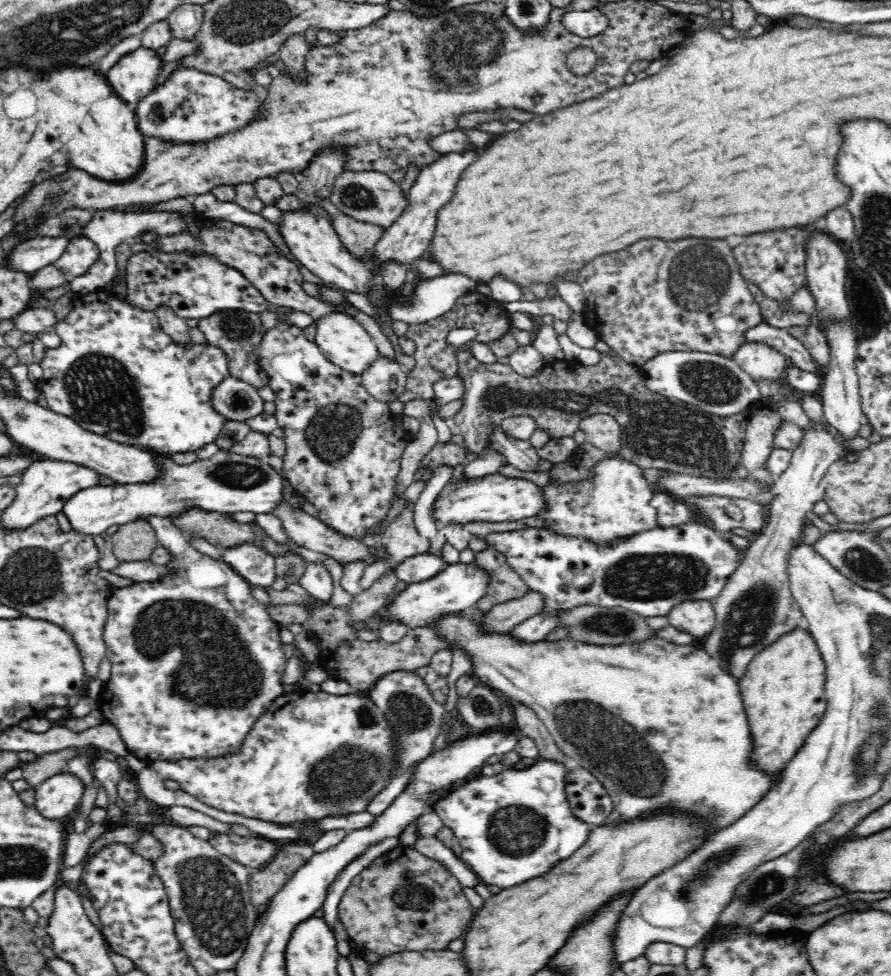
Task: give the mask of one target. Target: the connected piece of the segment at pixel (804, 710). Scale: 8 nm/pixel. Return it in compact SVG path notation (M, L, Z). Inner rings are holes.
M794 627L787 633L781 634L772 645L760 651L760 654L754 655L754 662L750 662L746 674L740 678L740 690L744 696L746 714L752 726L752 734L754 734L756 762L764 770L774 772L774 770L784 768L790 762L790 758L802 748L809 732L814 726L818 726L827 707L825 682L825 662L808 629Z

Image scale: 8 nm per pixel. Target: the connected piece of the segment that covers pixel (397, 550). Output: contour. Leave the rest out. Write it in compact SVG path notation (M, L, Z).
M414 481L402 494L402 510L400 514L385 528L381 542L385 545L386 556L383 559L371 564L365 570L363 578L360 580L362 592L369 590L377 581L380 581L388 571L392 570L397 564L400 564L405 558L418 554L429 553L430 543L426 538L422 538L414 525L415 504L423 491L425 485L423 481Z

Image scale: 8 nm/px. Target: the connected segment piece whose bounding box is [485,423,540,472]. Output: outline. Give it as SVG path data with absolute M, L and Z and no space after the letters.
M494 423L485 434L485 448L491 448L493 452L504 457L506 464L512 464L524 472L539 471L537 462L540 457L536 454L537 450L530 444L530 441L510 436L510 433L504 431L500 423Z

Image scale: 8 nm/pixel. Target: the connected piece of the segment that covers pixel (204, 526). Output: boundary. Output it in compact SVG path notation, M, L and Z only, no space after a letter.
M195 509L181 516L180 519L172 519L172 522L187 536L200 533L205 541L214 546L223 546L223 549L229 549L244 542L253 542L253 544L259 542L273 557L278 554L288 554L288 552L292 554L286 546L280 546L271 540L256 522L250 525L234 523L230 515L204 513Z

